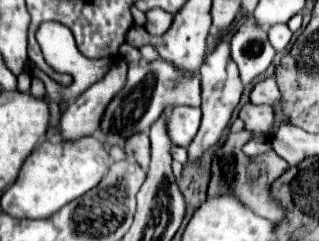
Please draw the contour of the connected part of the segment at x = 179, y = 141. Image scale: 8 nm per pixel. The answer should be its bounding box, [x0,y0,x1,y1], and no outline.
[168,107,200,147]

